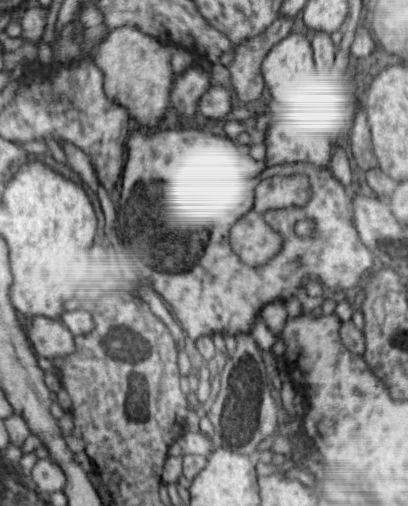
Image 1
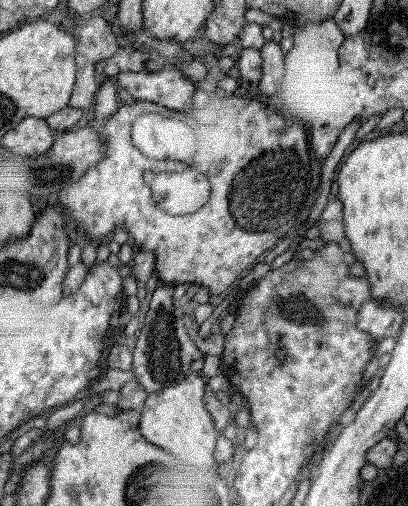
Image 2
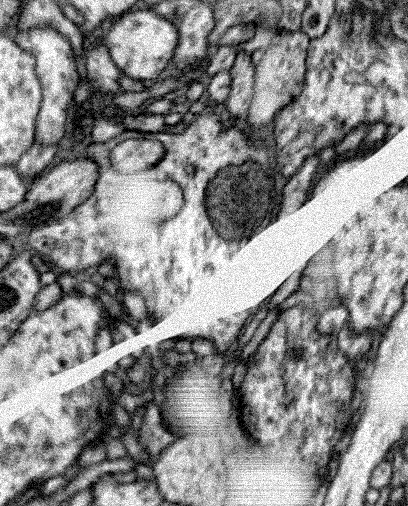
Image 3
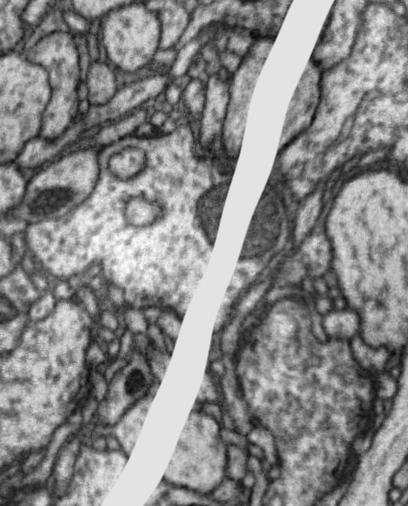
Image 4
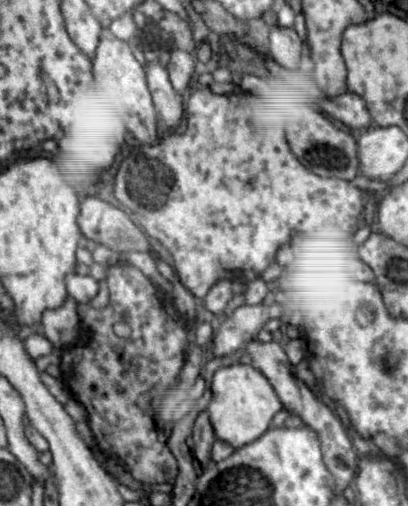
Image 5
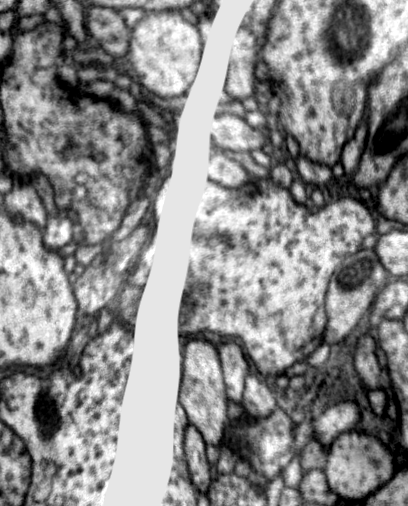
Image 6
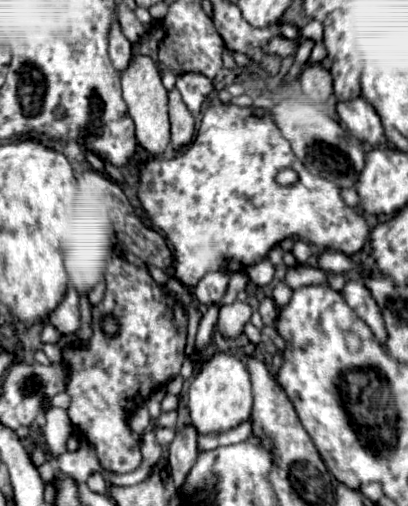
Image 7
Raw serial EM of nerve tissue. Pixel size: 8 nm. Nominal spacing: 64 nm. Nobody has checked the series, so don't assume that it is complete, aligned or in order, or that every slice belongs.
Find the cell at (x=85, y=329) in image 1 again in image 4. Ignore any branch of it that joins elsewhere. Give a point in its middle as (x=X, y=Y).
(x=341, y=325)

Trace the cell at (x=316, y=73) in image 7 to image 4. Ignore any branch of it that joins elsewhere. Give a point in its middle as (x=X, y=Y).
(x=101, y=84)

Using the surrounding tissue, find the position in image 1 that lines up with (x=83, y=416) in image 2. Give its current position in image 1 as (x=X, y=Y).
(x=313, y=490)

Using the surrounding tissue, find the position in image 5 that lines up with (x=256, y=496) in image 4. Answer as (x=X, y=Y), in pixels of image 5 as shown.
(x=182, y=458)

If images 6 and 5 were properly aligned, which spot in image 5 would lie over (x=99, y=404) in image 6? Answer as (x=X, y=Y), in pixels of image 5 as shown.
(x=63, y=98)

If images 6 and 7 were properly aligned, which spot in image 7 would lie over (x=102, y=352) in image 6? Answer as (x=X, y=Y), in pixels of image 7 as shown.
(x=97, y=130)

